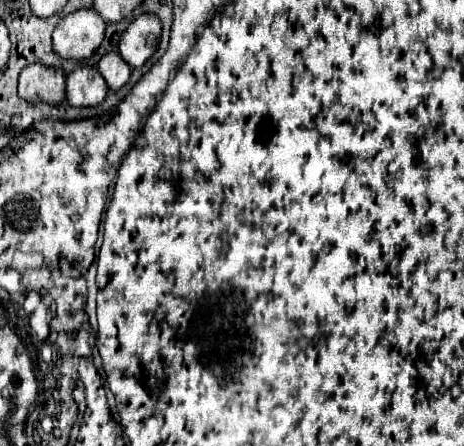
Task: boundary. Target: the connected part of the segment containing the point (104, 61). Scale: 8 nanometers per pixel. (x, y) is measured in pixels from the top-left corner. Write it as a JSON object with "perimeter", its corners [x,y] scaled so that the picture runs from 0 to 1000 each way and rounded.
{"perimeter":[[[256,117],[226,121],[213,135],[209,157],[226,175],[226,184],[231,184],[231,193],[235,193],[239,206],[256,206],[278,184],[278,170],[282,170],[282,152],[274,148],[274,139],[265,139],[265,130],[256,126]]]}

